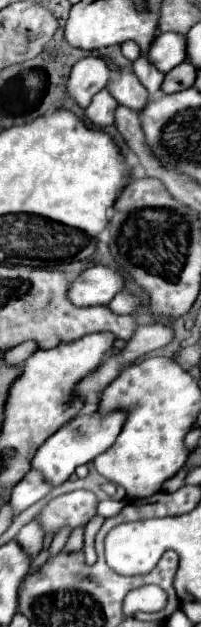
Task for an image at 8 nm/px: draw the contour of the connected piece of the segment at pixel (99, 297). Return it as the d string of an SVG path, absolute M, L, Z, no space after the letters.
M91 266L71 284L71 302L75 306L109 304L125 288L125 278L109 266Z

